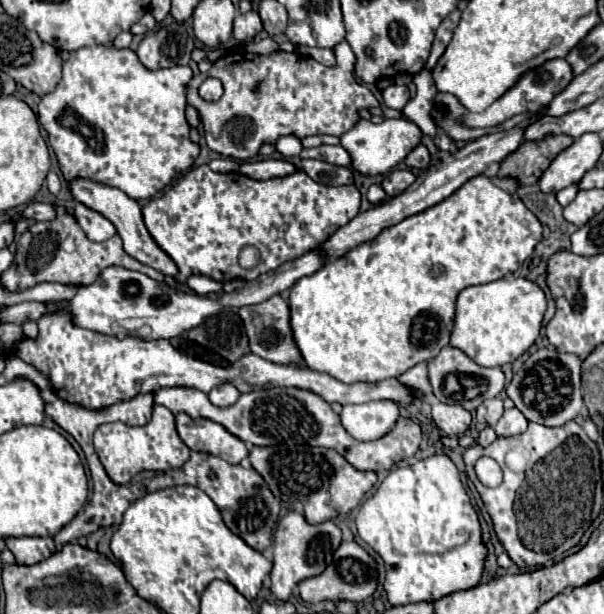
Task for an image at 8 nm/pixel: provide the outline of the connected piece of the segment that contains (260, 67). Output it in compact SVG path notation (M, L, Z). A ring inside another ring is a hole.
M346 40L340 42L340 52L336 52L336 66L324 66L318 64L314 58L298 54L298 52L274 52L268 56L260 54L248 54L244 56L222 56L218 58L208 74L194 76L188 88L188 104L194 106L200 114L202 128L206 128L206 144L210 150L230 156L236 160L248 160L258 154L258 148L262 144L274 144L280 136L294 134L296 138L306 138L306 136L320 136L320 134L330 134L330 136L342 136L350 128L354 128L360 120L360 110L362 108L376 108L378 100L374 94L356 82L354 76L354 64L356 56ZM206 76L214 76L224 84L224 94L218 102L204 102L202 98L196 98L196 88L206 80Z

